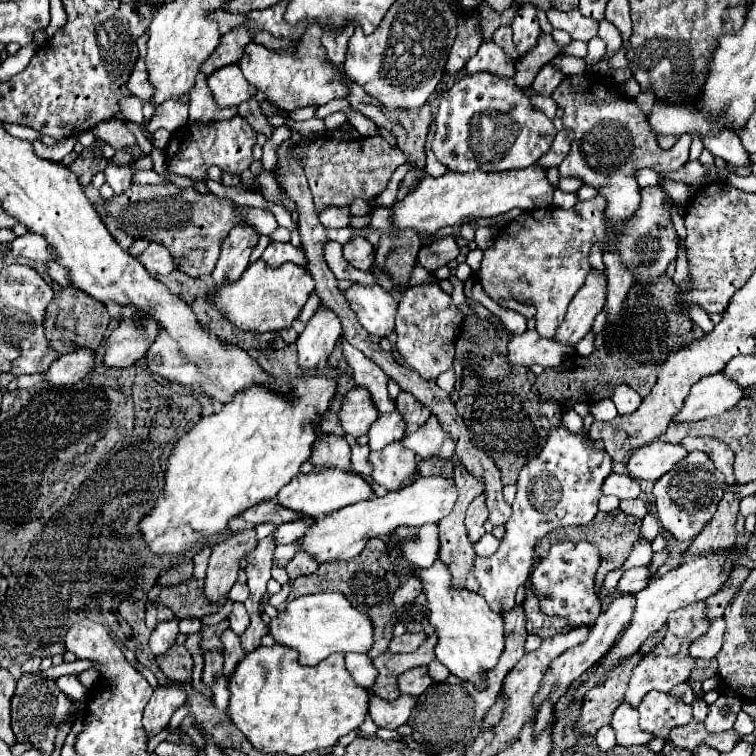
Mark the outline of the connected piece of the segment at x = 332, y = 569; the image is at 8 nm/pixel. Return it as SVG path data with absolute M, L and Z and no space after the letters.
M378 537L370 539L366 549L350 559L350 561L334 561L334 563L326 563L320 565L314 573L306 575L306 577L298 577L290 583L290 599L300 597L300 595L308 595L308 593L320 593L320 591L338 591L344 593L344 597L352 603L354 609L358 609L360 613L368 615L372 619L374 625L374 645L372 649L366 653L370 659L376 659L380 653L384 653L388 649L388 643L392 639L392 627L396 623L396 613L394 613L394 603L392 603L392 595L398 589L400 581L398 575L394 571L394 559L390 557L386 543Z

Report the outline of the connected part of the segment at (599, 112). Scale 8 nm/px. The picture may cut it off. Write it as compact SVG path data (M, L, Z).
M568 75L552 93L552 99L558 107L564 109L564 129L574 131L570 153L560 163L562 177L576 177L584 185L598 189L600 195L608 201L610 221L624 221L632 217L634 209L640 203L640 187L636 173L640 169L652 169L662 173L678 171L688 161L690 141L680 137L672 149L660 149L658 141L650 137L650 125L640 105L634 99L618 97L618 91L610 81L598 75Z

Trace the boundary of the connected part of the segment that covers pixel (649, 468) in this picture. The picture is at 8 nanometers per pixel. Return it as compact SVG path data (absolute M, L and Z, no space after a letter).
M652 441L650 445L644 445L636 449L628 463L628 475L638 481L656 481L662 477L662 473L668 473L670 467L676 465L680 457L686 457L686 449L682 445L674 445L668 441Z

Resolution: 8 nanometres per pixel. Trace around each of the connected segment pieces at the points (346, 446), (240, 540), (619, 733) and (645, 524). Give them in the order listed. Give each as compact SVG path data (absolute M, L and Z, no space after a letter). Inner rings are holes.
M318 429L316 443L314 443L312 457L310 457L310 461L314 463L314 467L318 471L322 471L322 469L352 471L350 455L352 455L352 449L350 449L350 443L346 441L346 437L334 435L334 433L324 433Z
M254 529L238 535L228 535L220 543L212 547L212 555L208 561L208 571L204 579L204 597L212 603L222 601L230 587L236 583L238 561L250 555L256 549L256 533Z
M620 705L610 721L610 727L616 731L616 743L618 745L644 745L652 737L650 733L642 733L638 725L638 711L630 705Z
M646 515L642 519L642 529L640 529L640 537L648 539L648 541L654 541L654 537L660 533L660 521L654 517L654 515Z

